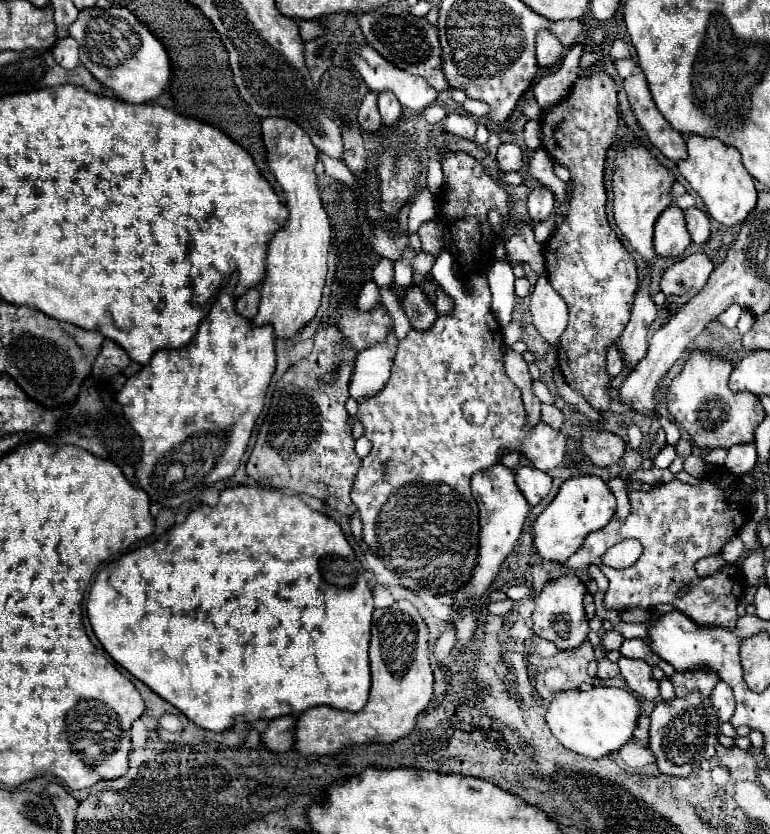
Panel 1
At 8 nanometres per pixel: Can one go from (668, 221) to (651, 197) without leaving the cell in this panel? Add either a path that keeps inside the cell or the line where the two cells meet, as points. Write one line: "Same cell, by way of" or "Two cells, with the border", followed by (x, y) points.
Two cells, with the border (655, 256), (655, 249), (653, 246), (653, 230), (656, 221), (658, 220), (658, 217), (671, 204), (674, 203)

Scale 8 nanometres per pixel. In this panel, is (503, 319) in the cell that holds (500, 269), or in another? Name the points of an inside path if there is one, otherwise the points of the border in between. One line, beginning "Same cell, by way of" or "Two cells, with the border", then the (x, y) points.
Same cell, by way of (502, 294)

